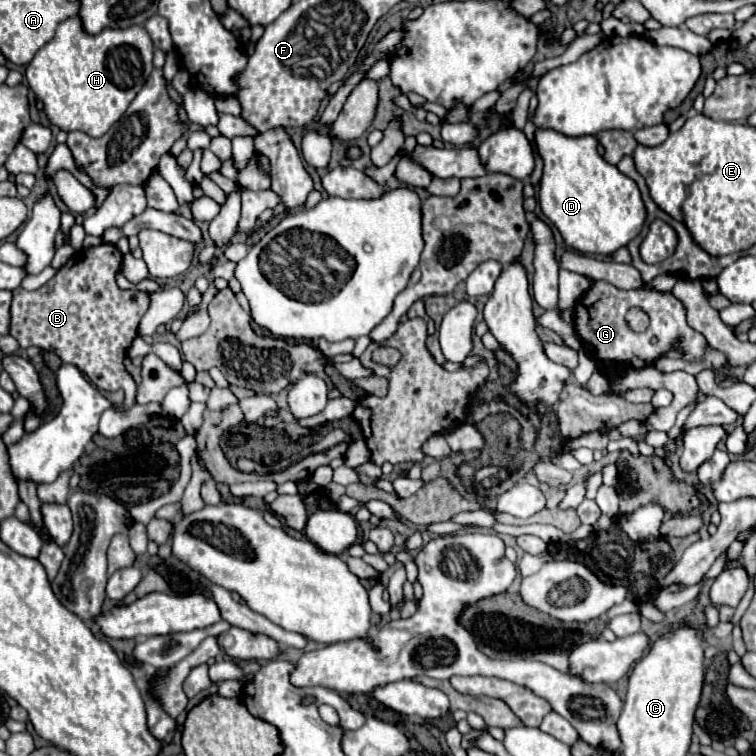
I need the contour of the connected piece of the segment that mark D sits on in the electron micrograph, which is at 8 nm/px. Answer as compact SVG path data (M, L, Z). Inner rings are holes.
M536 129L536 153L544 161L538 205L558 227L566 245L584 255L608 255L634 239L646 219L636 183L598 155L594 135L568 137L552 129Z

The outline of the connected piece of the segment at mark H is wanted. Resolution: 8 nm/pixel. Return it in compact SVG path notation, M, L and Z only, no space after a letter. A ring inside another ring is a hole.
M76 15L60 23L56 37L34 55L26 69L26 79L36 97L44 103L44 111L54 125L64 131L84 131L90 137L102 137L124 115L132 99L146 83L154 69L152 55L154 45L144 27L130 25L126 29L104 29L98 35L90 35L84 31L82 19Z

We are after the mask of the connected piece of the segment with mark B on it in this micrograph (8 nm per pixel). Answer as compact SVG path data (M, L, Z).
M116 245L80 249L64 267L38 291L14 289L10 335L26 349L30 345L42 351L54 351L64 363L76 365L96 387L106 391L124 391L122 409L134 405L136 383L124 369L124 357L132 339L138 335L138 323L148 311L150 295L142 291L122 291L116 275L122 267L122 253Z

